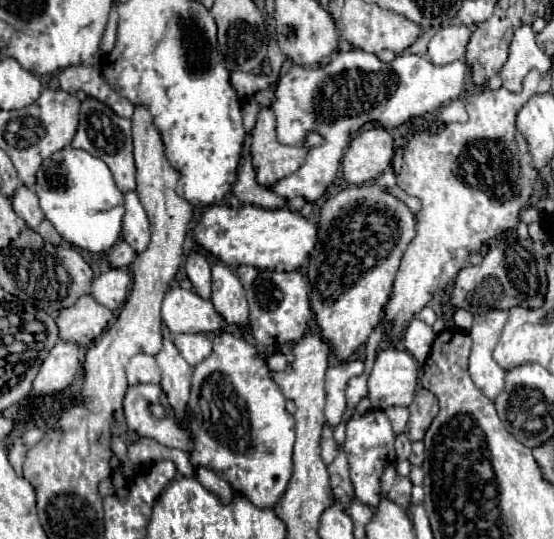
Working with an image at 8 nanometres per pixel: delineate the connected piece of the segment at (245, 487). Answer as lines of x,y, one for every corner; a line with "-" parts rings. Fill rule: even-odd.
228,332
214,338
212,356
194,368
188,418
180,424
170,404
164,402
158,384
130,386
124,414
136,436
148,436
168,448
188,452
194,468
210,468
252,504
268,508
276,506
292,476
294,416
286,412
286,398
272,380
268,366
258,358
258,350
244,342

